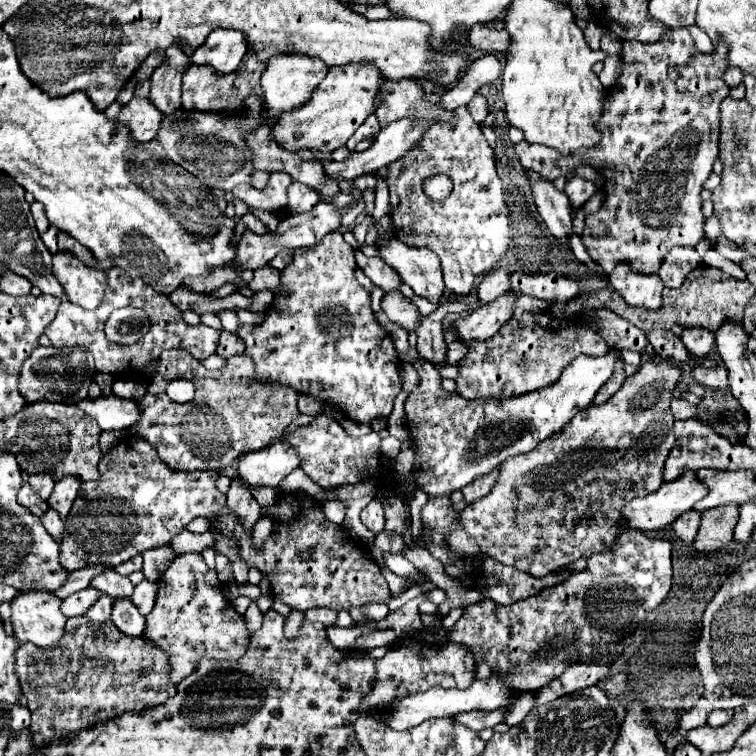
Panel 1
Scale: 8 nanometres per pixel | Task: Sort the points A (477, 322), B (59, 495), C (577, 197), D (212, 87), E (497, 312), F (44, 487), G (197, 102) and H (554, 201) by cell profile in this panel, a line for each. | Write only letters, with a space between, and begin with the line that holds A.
A E
B
C
D G
F
H

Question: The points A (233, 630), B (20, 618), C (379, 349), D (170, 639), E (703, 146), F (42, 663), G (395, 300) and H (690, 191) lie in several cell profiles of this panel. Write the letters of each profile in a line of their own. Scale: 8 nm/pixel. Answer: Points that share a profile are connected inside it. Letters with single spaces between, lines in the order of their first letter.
A D
B
C
E H
F
G

